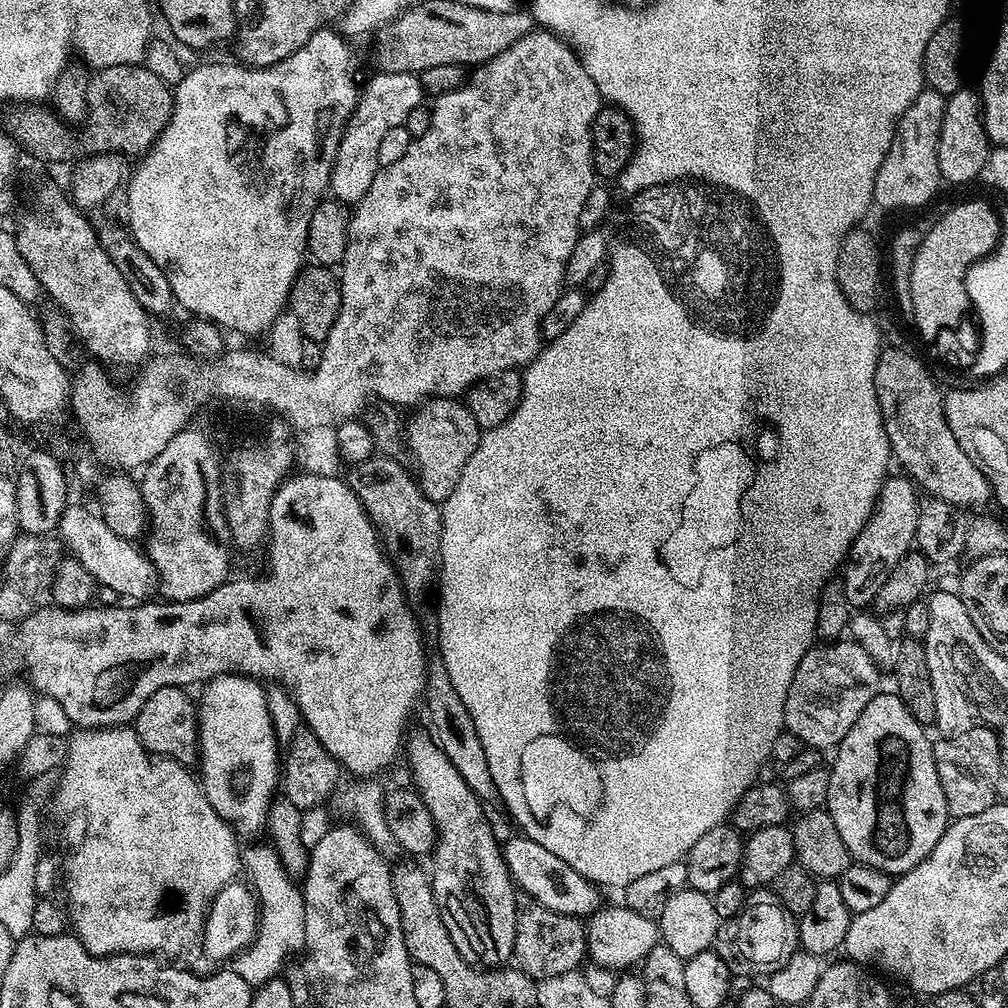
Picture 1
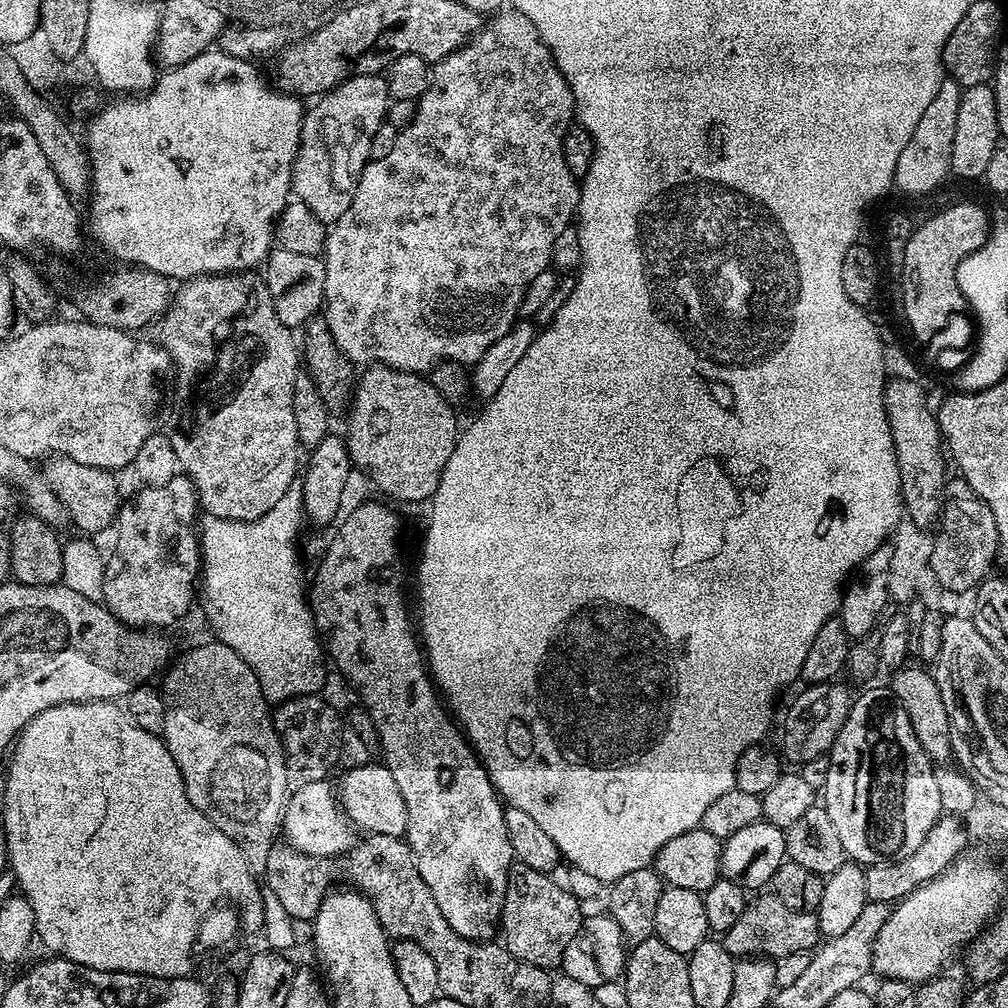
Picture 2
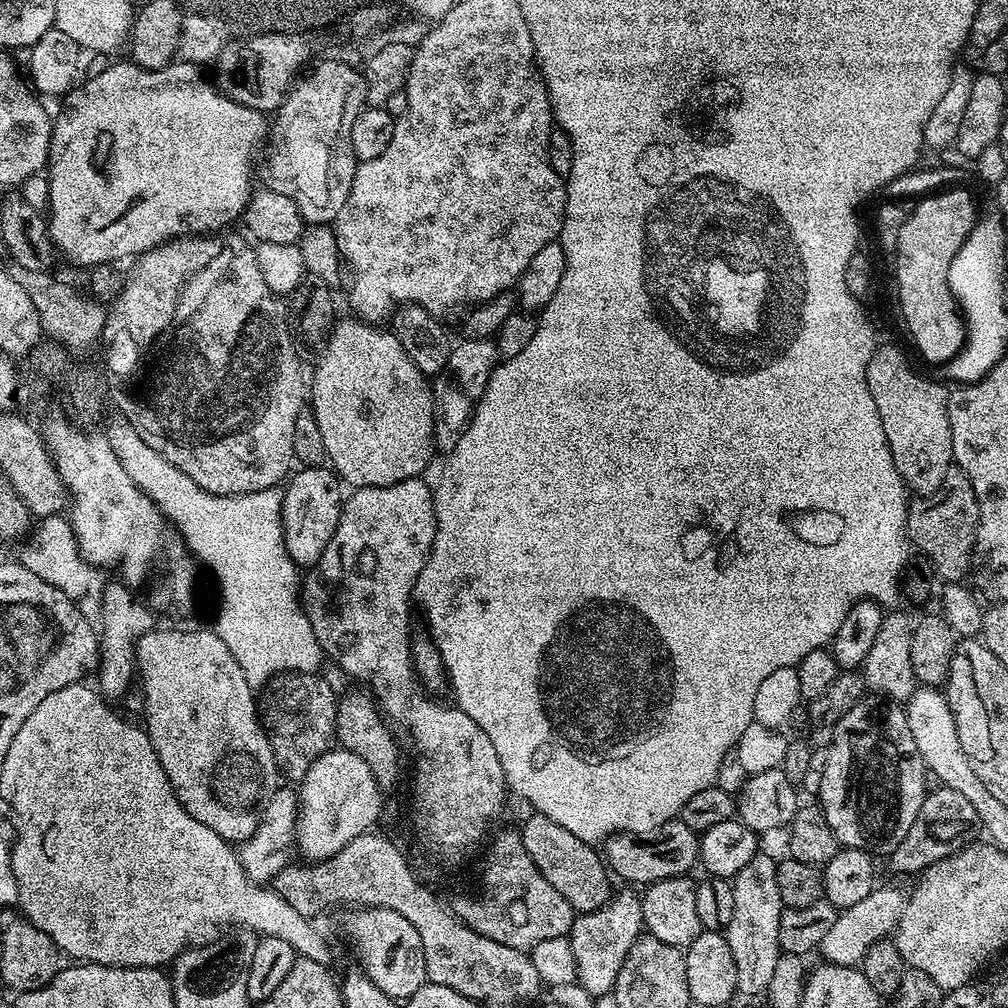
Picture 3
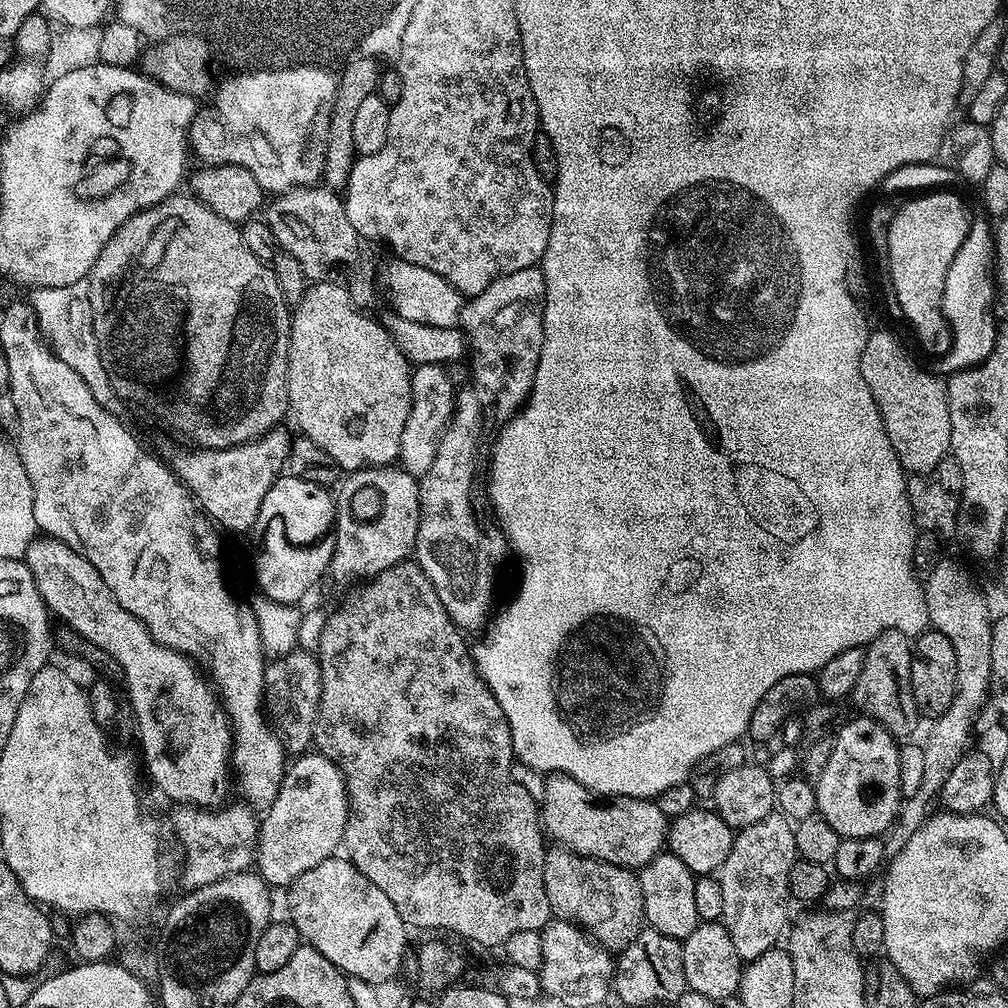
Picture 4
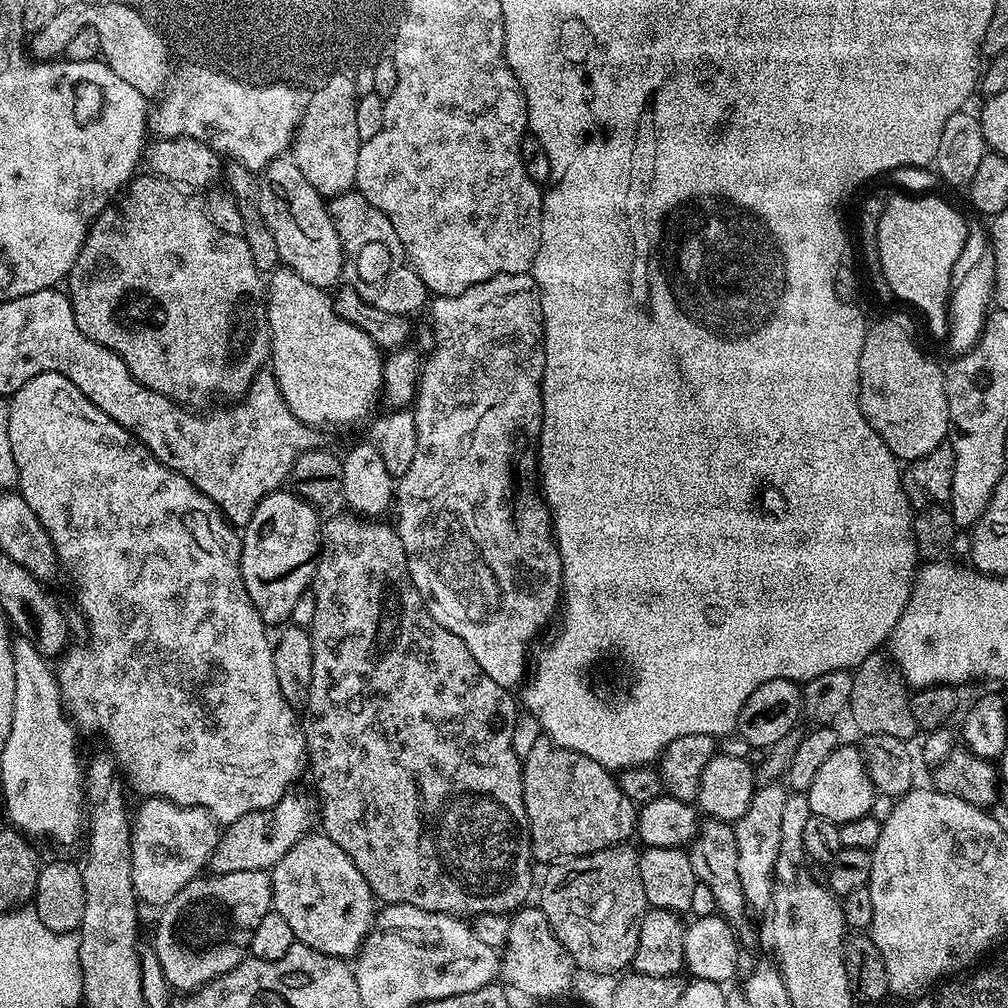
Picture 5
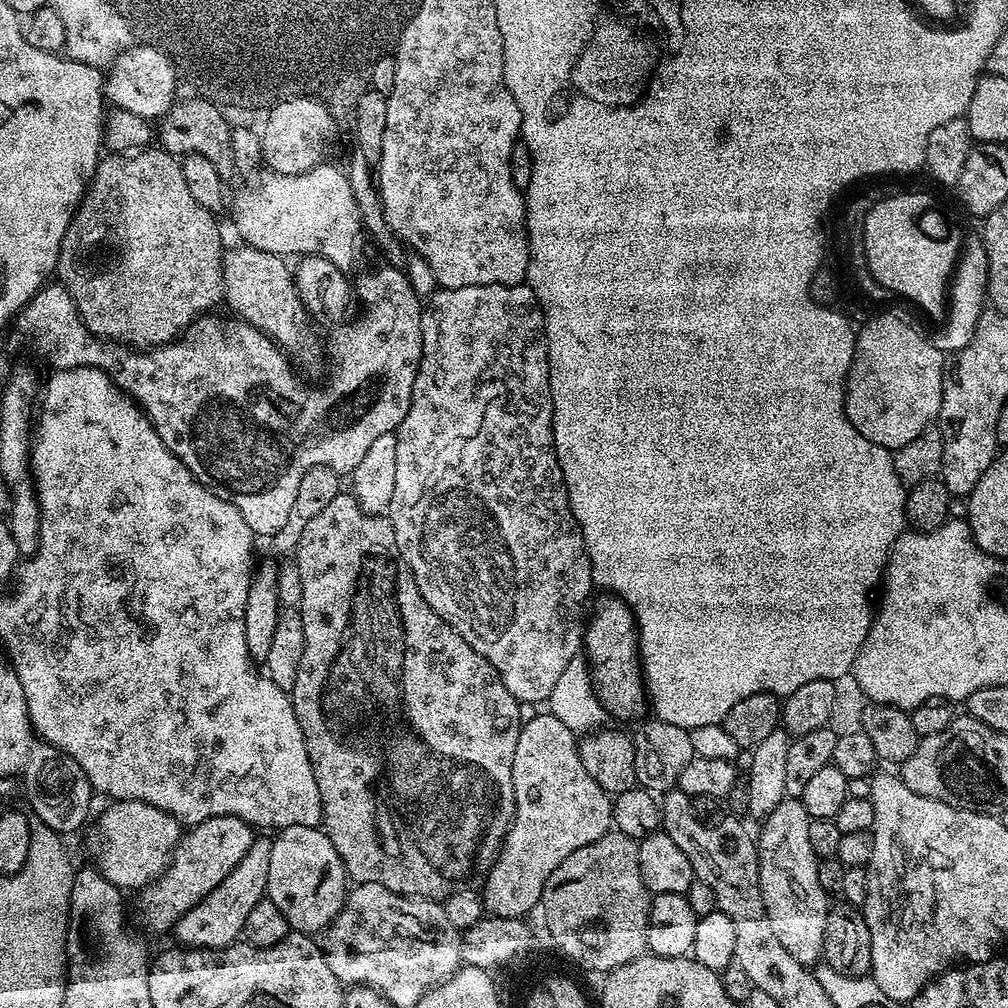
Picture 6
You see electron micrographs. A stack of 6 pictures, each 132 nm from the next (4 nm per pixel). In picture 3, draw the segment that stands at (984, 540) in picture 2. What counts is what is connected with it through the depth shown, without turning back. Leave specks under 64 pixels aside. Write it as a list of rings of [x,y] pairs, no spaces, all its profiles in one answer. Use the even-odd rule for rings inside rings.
[[[953,466],[946,470],[946,478],[942,478],[942,486],[934,494],[916,498],[908,506],[908,538],[914,545],[915,551],[921,556],[927,556],[933,564],[937,577],[944,582],[960,582],[963,576],[969,575],[974,564],[974,549],[976,532],[980,529],[980,511],[978,498],[974,494],[974,486],[970,486],[970,478],[960,468]]]

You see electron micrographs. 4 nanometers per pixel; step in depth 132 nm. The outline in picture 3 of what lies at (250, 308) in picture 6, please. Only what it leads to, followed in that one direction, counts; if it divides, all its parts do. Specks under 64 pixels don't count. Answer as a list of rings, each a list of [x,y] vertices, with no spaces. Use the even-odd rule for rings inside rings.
[[[359,318],[352,320],[337,319],[333,323],[331,332],[328,333],[323,345],[324,353],[320,356],[320,361],[316,364],[316,373],[310,376],[310,410],[318,422],[318,431],[322,433],[322,446],[326,446],[326,460],[333,472],[345,485],[352,484],[353,489],[369,488],[370,486],[390,486],[394,482],[403,480],[415,480],[421,475],[420,472],[432,460],[434,453],[434,429],[436,427],[436,417],[434,415],[434,405],[432,402],[432,390],[429,377],[424,376],[418,366],[402,350],[402,342],[398,342],[396,335],[387,327],[377,326],[367,323]]]

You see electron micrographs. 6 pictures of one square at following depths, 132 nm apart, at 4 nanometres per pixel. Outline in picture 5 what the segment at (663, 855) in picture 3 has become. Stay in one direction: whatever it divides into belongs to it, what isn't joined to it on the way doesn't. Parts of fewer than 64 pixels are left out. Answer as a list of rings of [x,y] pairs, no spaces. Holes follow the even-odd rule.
[[[539,738],[522,756],[524,805],[528,829],[532,835],[532,854],[537,861],[556,862],[561,858],[590,855],[591,852],[623,845],[633,839],[636,830],[637,805],[622,794],[617,777],[598,762],[568,748],[560,748],[547,738]]]

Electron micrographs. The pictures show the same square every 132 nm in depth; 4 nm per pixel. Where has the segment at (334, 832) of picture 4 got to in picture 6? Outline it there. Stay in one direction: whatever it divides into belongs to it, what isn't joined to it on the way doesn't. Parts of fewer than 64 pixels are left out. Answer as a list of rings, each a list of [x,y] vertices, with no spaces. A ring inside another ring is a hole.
[[[215,816],[204,820],[201,824],[193,824],[181,835],[175,851],[172,852],[172,863],[142,890],[144,904],[152,908],[152,928],[156,932],[164,932],[175,929],[176,923],[218,882],[234,870],[242,858],[246,858],[246,852],[250,850],[254,841],[253,825],[247,824],[237,816]]]

